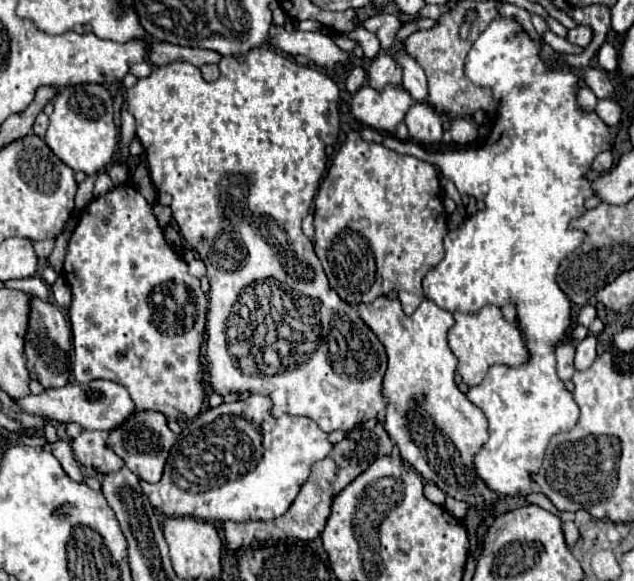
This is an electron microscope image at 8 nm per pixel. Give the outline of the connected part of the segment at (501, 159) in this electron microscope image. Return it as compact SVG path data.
M498 17L498 19L494 19L494 21L480 33L480 37L474 41L472 49L470 49L468 55L466 55L466 63L464 63L464 73L466 73L466 77L468 77L474 85L478 85L478 87L488 87L488 89L492 91L492 95L494 95L494 101L498 103L496 125L494 125L490 133L490 138L485 141L480 149L470 149L470 151L466 151L466 149L456 149L456 151L446 149L446 151L440 153L440 151L424 151L420 145L416 145L416 143L412 143L412 141L406 141L406 143L404 143L404 141L398 141L398 139L392 137L392 135L384 135L384 139L382 139L382 145L388 147L388 149L392 149L392 151L396 151L396 153L414 155L414 157L418 157L418 159L426 159L428 163L436 165L436 167L442 171L442 175L454 183L460 194L466 193L466 195L472 195L472 197L476 197L476 199L484 199L484 203L486 203L486 209L484 209L484 211L478 211L478 213L474 213L474 215L468 215L468 217L464 219L464 223L462 223L458 229L446 233L446 237L444 237L444 251L446 251L446 255L444 255L444 259L442 259L430 273L426 273L426 277L424 277L424 281L422 281L422 287L424 287L424 295L426 295L430 301L434 301L438 307L442 307L442 309L446 309L446 311L450 311L450 313L460 311L460 313L474 315L474 313L478 313L484 305L496 305L496 307L502 307L502 305L508 305L508 303L510 303L510 305L516 307L518 327L520 327L520 331L522 331L522 335L524 335L524 343L526 343L526 349L528 349L528 361L522 363L520 367L492 365L490 371L486 373L484 381L482 381L480 385L476 385L476 387L470 387L468 393L466 393L466 397L468 397L468 399L470 399L470 401L472 401L472 403L486 415L486 419L488 419L488 441L480 447L480 451L478 451L476 457L474 457L474 473L476 473L476 475L478 475L478 477L480 477L480 479L482 479L494 493L510 495L510 497L524 497L524 495L530 495L530 493L532 493L532 473L538 473L538 469L540 469L540 465L542 465L542 459L544 459L544 453L546 453L546 447L548 447L548 441L550 441L554 435L558 435L558 433L564 433L564 431L574 429L574 425L578 423L578 417L580 417L580 409L578 409L578 405L576 405L576 401L574 401L574 395L564 387L564 381L556 375L556 353L554 353L554 351L556 351L558 343L568 335L568 331L570 331L570 327L572 327L572 323L574 323L574 321L572 321L572 301L570 301L568 295L560 289L560 285L558 285L558 281L556 281L556 271L558 271L562 259L564 259L568 253L572 253L572 251L584 241L584 237L586 237L582 231L572 229L572 227L570 227L570 221L572 221L572 219L578 219L578 217L582 217L582 215L586 213L586 209L584 209L584 201L586 201L588 197L594 195L592 181L586 179L586 173L592 171L592 161L594 161L594 157L596 157L600 151L606 151L606 149L612 147L612 137L610 137L610 129L608 129L608 125L596 115L596 111L586 113L586 111L582 111L580 105L576 103L576 93L578 93L578 89L580 89L580 75L574 73L572 69L558 67L558 61L560 61L560 53L554 53L554 67L548 67L548 63L546 63L544 57L540 55L540 43L538 43L536 39L532 39L532 37L524 31L524 27L522 27L514 17Z

